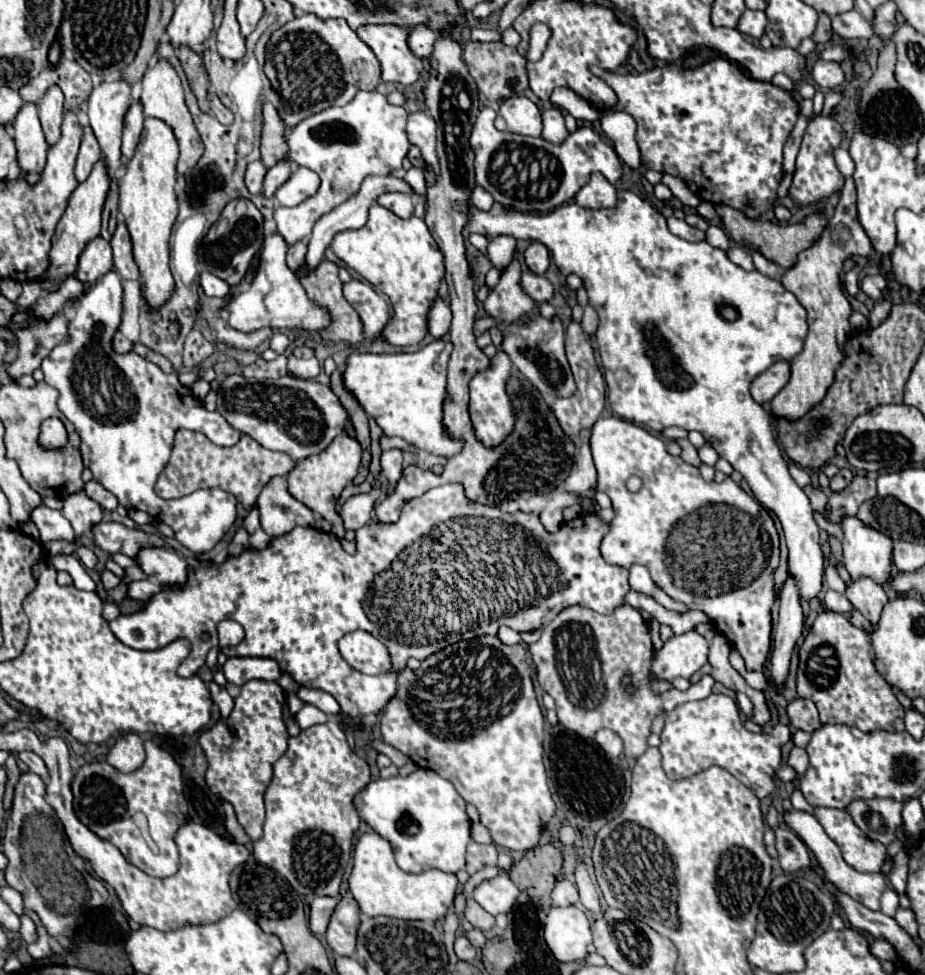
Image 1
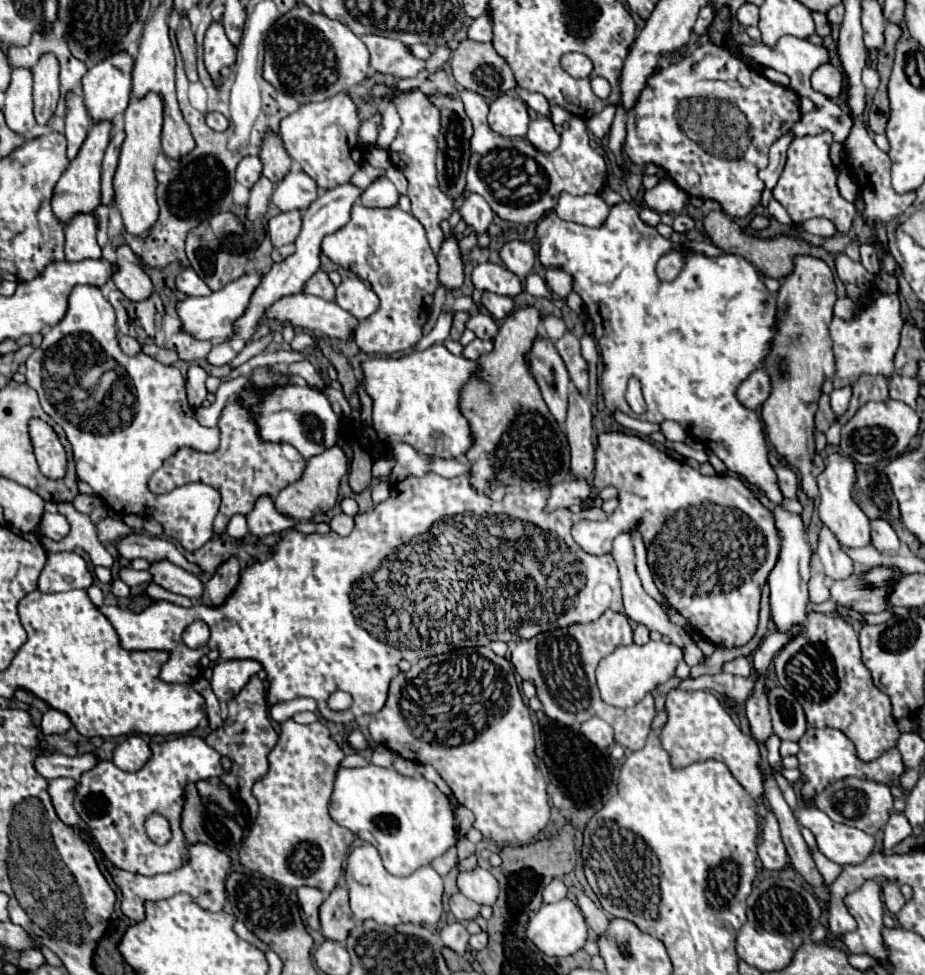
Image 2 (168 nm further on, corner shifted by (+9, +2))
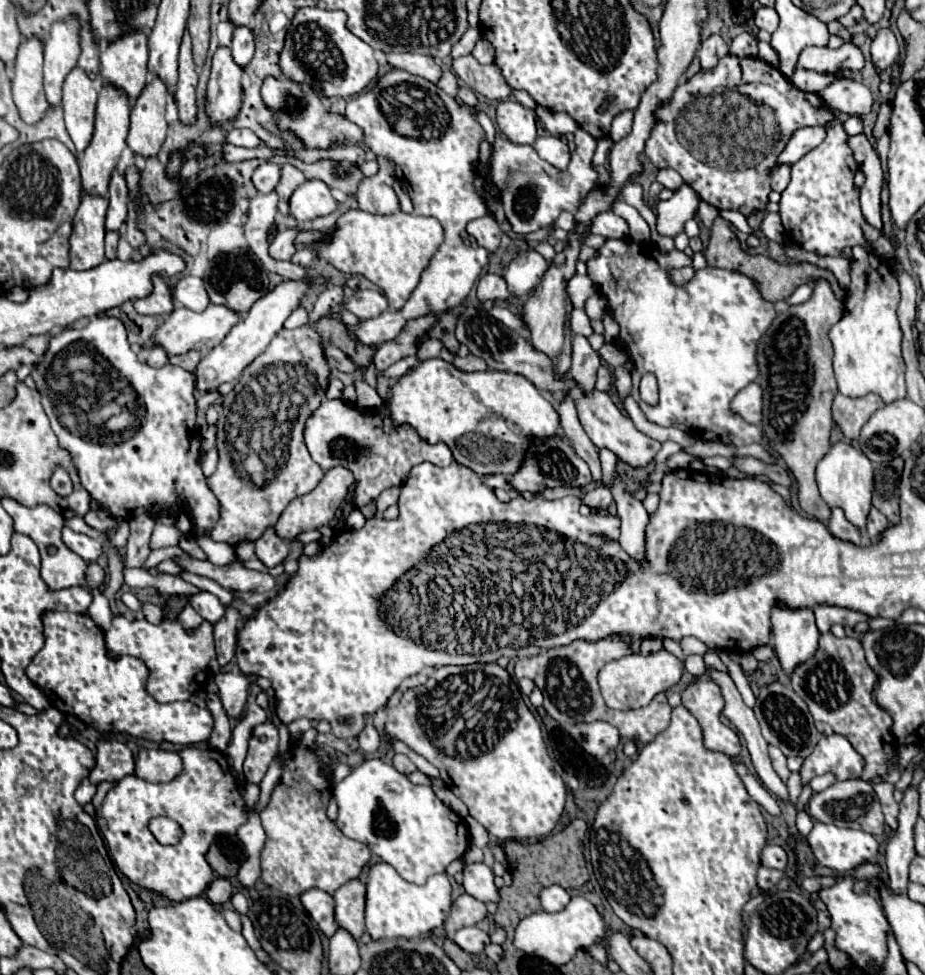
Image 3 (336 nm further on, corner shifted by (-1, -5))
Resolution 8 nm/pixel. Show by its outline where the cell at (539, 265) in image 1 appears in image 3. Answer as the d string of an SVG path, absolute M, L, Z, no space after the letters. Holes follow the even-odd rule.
M523 250L509 262L503 278L515 296L525 296L541 282L547 268L549 266L539 252Z

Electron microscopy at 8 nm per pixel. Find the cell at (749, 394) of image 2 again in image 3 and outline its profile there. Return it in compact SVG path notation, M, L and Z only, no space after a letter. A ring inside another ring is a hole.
M757 382L743 388L731 402L733 412L737 412L749 424L761 424L761 386Z

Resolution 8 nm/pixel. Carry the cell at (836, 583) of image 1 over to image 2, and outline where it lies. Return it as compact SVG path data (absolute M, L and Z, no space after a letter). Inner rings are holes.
M817 573L809 579L809 599L811 599L811 603L823 603L829 599L829 589L825 587L823 573Z

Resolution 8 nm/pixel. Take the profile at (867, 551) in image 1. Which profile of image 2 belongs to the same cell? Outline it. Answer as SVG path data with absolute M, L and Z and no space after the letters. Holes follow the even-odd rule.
M831 453L825 461L825 469L817 477L817 487L819 487L819 517L831 531L835 531L839 543L845 547L863 547L871 543L869 535L869 519L867 515L859 509L859 505L851 499L851 489L855 483L855 461L851 457Z

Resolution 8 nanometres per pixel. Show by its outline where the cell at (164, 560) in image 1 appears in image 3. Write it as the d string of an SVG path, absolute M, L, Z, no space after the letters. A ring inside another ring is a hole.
M201 590L197 594L189 596L189 604L203 616L203 620L209 620L211 624L215 624L223 614L223 604L219 602L219 598L207 590Z

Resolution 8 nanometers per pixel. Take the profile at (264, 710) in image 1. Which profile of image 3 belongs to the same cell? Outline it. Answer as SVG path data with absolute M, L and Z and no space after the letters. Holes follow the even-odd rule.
M259 692L255 702L267 710L267 722L255 726L251 730L251 738L249 738L249 752L247 752L247 760L243 764L243 772L247 782L251 784L261 784L267 768L271 766L271 760L277 756L279 752L279 730L271 720L271 712L269 712L269 696L265 692Z

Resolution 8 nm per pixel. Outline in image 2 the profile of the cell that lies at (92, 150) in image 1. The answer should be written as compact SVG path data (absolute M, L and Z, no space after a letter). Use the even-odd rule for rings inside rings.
M69 91L65 95L67 111L65 111L65 139L67 139L67 157L73 159L83 145L83 139L87 137L87 131L91 127L91 117L87 113L83 95Z

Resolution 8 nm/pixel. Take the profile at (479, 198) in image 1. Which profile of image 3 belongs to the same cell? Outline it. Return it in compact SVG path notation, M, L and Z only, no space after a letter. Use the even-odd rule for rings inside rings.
M485 214L485 216L481 216L481 218L473 220L473 222L469 222L467 232L477 240L479 246L487 248L489 252L493 252L493 250L499 246L501 234L503 234L499 222L497 222L491 214Z

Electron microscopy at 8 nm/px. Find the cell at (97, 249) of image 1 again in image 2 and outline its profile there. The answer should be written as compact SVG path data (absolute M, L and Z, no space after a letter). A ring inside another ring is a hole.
M77 213L65 225L65 261L99 259L101 247L95 239L97 221L93 213Z

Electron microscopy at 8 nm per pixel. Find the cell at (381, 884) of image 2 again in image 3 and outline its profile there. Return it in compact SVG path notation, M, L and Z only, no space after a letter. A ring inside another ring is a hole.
M377 862L367 872L367 906L365 922L373 940L383 938L417 938L441 928L451 908L451 884L447 874L433 874L423 886L403 880L393 866Z

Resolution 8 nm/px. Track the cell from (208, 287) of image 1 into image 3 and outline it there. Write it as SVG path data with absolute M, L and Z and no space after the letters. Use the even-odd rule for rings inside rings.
M183 276L175 286L175 300L181 302L185 308L201 312L211 302L207 296L207 290L203 286L203 280L197 276Z

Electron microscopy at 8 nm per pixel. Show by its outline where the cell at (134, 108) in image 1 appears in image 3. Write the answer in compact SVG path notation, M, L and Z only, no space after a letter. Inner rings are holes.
M115 170L109 182L109 208L107 208L107 230L119 230L119 226L125 222L129 212L129 188L125 182L125 172Z

